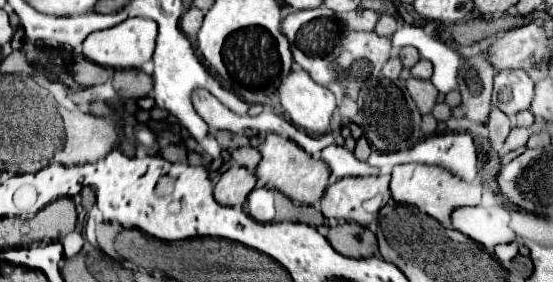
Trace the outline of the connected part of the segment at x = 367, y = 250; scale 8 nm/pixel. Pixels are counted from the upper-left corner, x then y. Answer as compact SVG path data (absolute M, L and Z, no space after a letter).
M341 222L331 226L327 240L339 254L351 258L369 258L377 252L375 234L355 222Z

